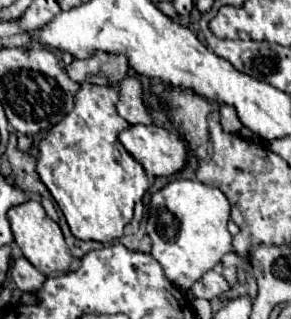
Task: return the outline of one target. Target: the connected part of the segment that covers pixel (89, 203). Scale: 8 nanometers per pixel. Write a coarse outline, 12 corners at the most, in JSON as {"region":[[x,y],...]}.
{"region":[[83,82],[37,146],[73,236],[123,236],[151,186],[119,86]]}

